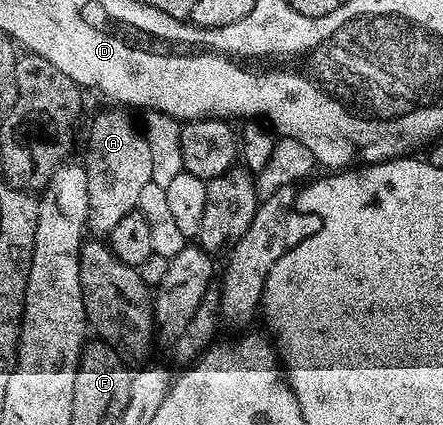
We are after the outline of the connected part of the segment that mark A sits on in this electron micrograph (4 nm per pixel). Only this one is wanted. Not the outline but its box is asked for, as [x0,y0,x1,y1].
[83,113,152,235]

